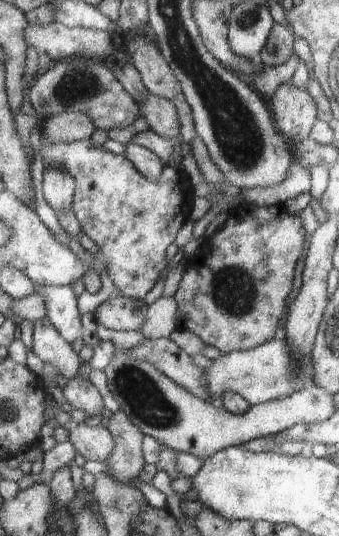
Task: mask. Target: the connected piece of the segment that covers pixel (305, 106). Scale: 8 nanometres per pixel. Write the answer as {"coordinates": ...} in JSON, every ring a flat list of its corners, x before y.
{"coordinates":[[283,83,269,98,277,126,291,142,304,141,317,119,317,105,307,89]]}

